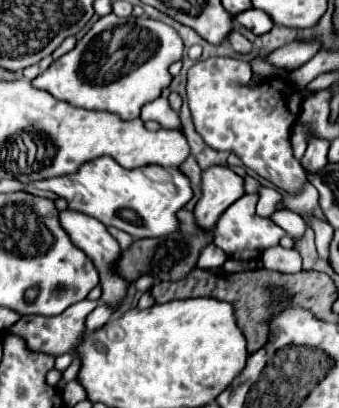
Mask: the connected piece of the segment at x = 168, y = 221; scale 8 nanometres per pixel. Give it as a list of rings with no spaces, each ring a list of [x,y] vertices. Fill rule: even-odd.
[[[111,156],[89,160],[73,174],[37,180],[34,184],[39,190],[51,190],[65,198],[71,210],[93,216],[105,226],[115,226],[133,238],[159,238],[179,230],[177,212],[193,198],[191,180],[179,168],[143,166],[127,170]]]

